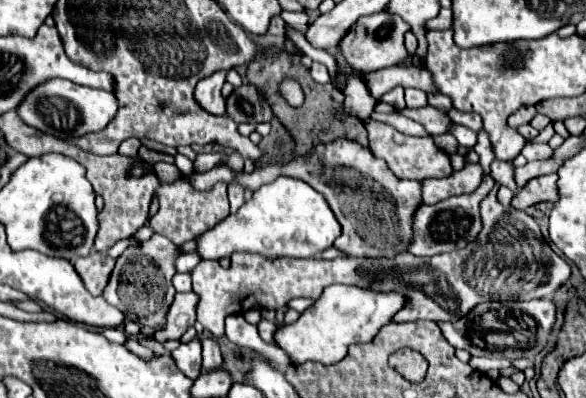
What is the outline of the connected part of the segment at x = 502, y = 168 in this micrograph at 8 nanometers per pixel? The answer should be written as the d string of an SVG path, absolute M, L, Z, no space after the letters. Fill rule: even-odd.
M492 161L490 165L490 175L492 179L502 187L512 187L512 191L518 191L516 183L514 183L514 177L512 177L512 165L510 163L504 163L504 161Z

